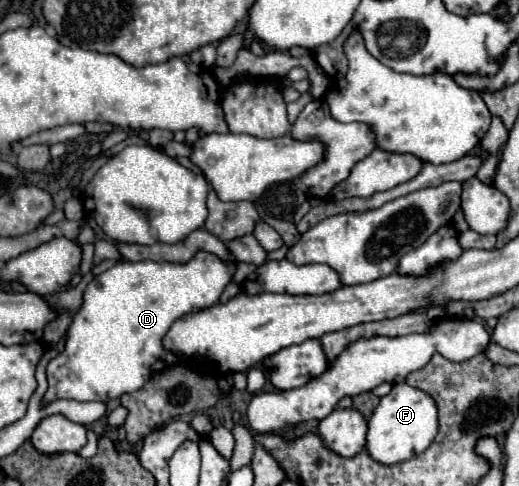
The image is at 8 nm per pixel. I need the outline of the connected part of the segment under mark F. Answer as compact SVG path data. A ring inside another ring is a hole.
M396 383L392 391L380 399L372 417L368 419L366 449L368 455L380 465L396 465L420 455L434 439L438 431L436 403L434 399L408 383Z

